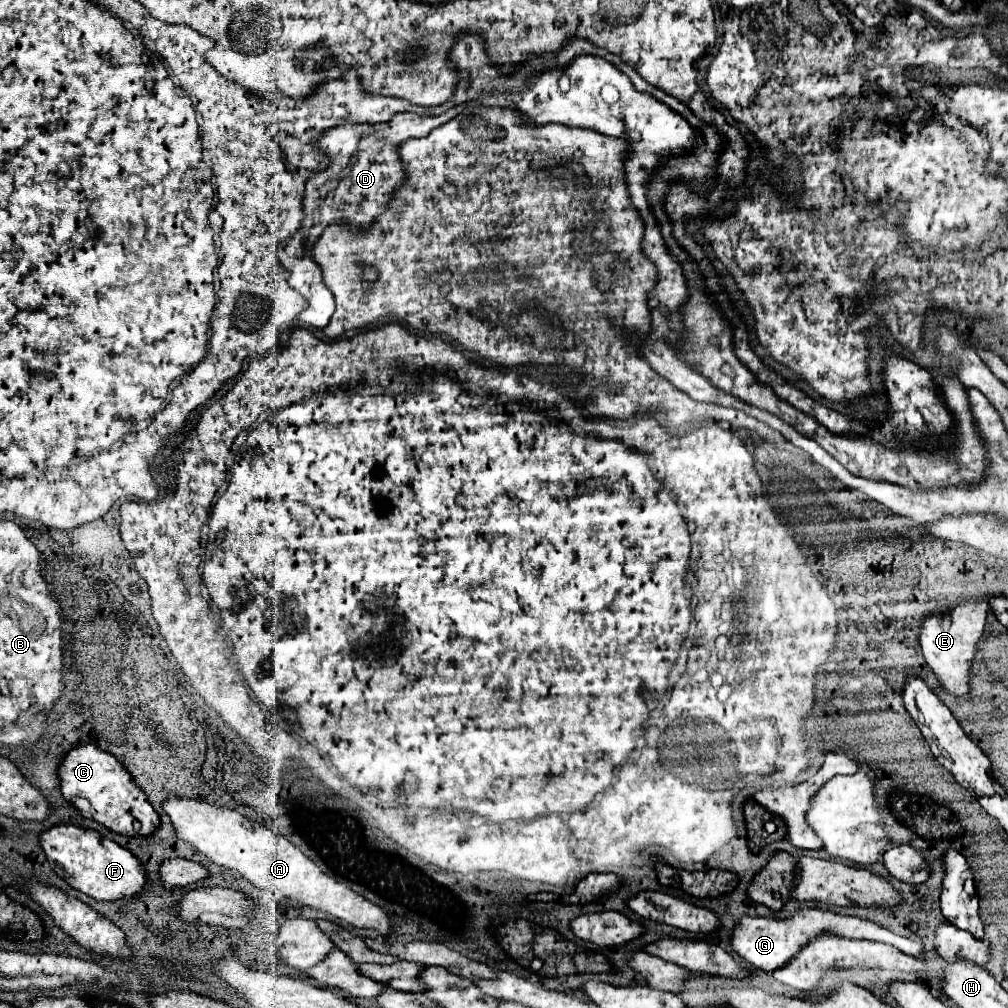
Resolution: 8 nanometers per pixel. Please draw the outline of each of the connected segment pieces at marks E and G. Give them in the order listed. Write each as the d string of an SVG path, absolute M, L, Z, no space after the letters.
M971 601L959 605L953 615L945 615L943 621L925 619L921 625L921 649L927 665L935 673L939 685L953 697L965 699L969 695L969 681L971 681L971 663L975 659L977 641L983 635L987 603L985 601Z
M803 909L797 911L793 917L789 919L771 919L771 917L741 917L739 925L735 927L735 935L731 939L731 945L735 949L735 953L745 959L747 963L751 963L757 969L763 971L775 971L785 967L813 937L821 935L821 933L837 933L839 937L847 937L847 939L867 939L867 941L879 941L879 943L889 943L893 947L897 947L899 951L903 951L905 955L913 955L913 957L925 957L925 949L919 941L895 935L871 921L859 919L859 917L847 917L847 915L837 915L831 911L823 911L823 909Z

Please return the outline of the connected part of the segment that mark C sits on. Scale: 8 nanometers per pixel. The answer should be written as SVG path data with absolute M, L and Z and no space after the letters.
M77 745L77 749L71 749L61 763L59 777L65 799L69 801L73 797L87 799L91 809L85 813L85 817L101 823L113 833L121 833L127 837L147 837L161 823L147 795L135 785L127 769L113 755L103 753L95 745Z

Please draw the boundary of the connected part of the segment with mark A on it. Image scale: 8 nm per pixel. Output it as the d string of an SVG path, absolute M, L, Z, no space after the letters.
M171 797L163 803L163 811L171 817L179 839L189 841L193 847L197 847L197 851L201 851L219 867L241 873L255 887L269 889L271 893L281 893L283 897L299 901L301 905L331 913L353 927L375 929L381 935L389 935L391 919L381 907L373 905L359 893L321 873L321 869L317 869L317 865L309 861L309 857L301 853L301 849L297 849L289 839L273 833L265 825L259 825L239 815L237 811L209 805L201 799Z

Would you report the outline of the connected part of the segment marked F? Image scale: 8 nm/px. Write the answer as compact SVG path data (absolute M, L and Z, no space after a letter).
M57 825L41 835L41 847L47 853L47 861L53 871L63 877L73 889L93 897L95 901L119 901L141 897L147 885L147 871L143 863L127 849L111 839L101 837L97 831Z

